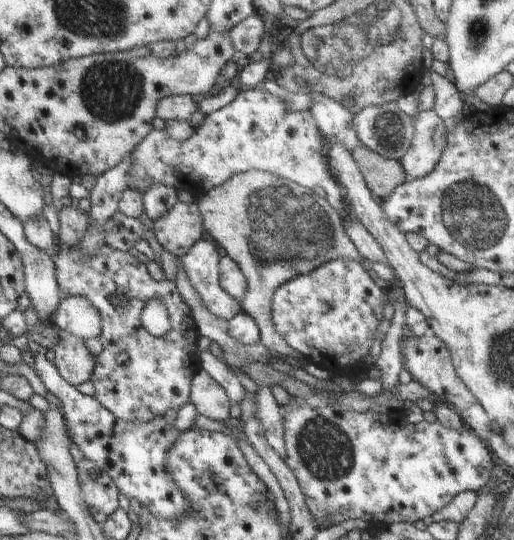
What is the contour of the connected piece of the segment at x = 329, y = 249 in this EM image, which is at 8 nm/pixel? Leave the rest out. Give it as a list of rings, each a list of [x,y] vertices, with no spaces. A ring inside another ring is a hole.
[[[252,170],[247,174],[240,174],[239,176],[232,178],[227,184],[218,186],[212,191],[205,191],[204,194],[201,194],[201,197],[197,197],[197,201],[200,205],[201,214],[204,215],[204,225],[207,234],[211,235],[211,237],[215,240],[215,244],[218,247],[221,246],[225,250],[226,255],[231,257],[233,261],[240,266],[241,272],[245,275],[245,278],[248,279],[248,293],[245,295],[245,298],[241,301],[240,305],[242,306],[242,311],[249,315],[250,320],[257,327],[260,345],[265,350],[269,351],[269,353],[273,353],[273,355],[276,355],[279,358],[286,359],[287,357],[292,357],[307,361],[305,356],[297,353],[296,350],[290,349],[277,336],[277,333],[272,327],[272,322],[270,321],[270,301],[272,300],[272,294],[276,292],[281,285],[293,280],[295,277],[308,275],[310,272],[313,272],[315,269],[318,269],[321,265],[324,265],[329,261],[346,258],[347,260],[355,261],[356,263],[366,266],[365,259],[361,258],[361,255],[359,255],[359,253],[355,250],[355,247],[351,244],[351,241],[349,241],[347,235],[343,232],[344,227],[342,226],[342,219],[338,216],[338,212],[329,206],[324,194],[319,193],[317,190],[305,188],[304,186],[293,184],[292,182],[283,180],[282,178],[274,177],[272,174],[257,172],[256,170]]]

